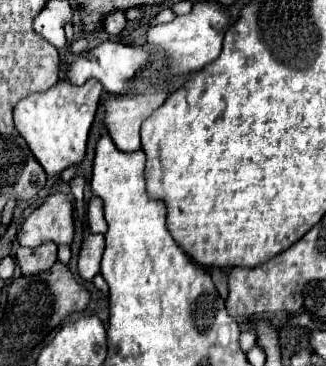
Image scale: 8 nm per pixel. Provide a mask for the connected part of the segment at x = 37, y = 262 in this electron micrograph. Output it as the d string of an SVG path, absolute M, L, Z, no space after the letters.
M45 242L39 248L17 250L17 264L23 276L35 276L35 272L45 272L55 262L57 262L57 246L53 242Z

